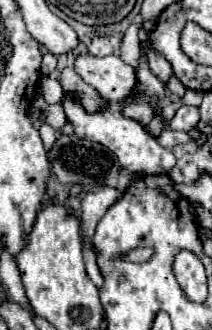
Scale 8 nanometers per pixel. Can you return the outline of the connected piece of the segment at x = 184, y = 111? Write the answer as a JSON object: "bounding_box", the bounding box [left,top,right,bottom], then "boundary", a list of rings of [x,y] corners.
{"bounding_box":[170,104,196,132],"boundary":[[[182,104],[178,110],[176,110],[176,114],[174,114],[174,118],[170,120],[170,130],[180,130],[180,132],[188,132],[190,128],[194,128],[196,126],[196,106],[186,106],[186,104]]]}

